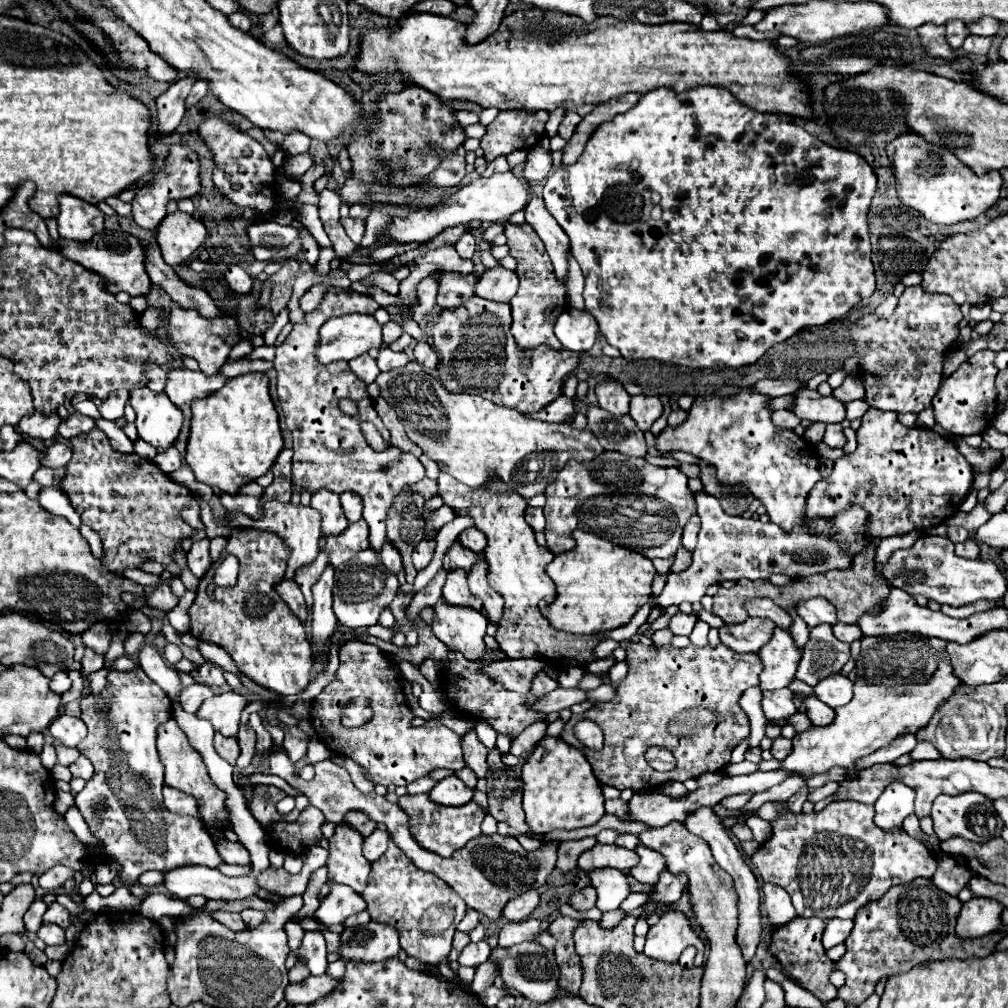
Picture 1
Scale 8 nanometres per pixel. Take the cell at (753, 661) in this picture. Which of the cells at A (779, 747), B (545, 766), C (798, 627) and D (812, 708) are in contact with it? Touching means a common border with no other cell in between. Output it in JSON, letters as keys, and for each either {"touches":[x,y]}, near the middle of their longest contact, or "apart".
{"A":"apart","B":{"touches":[585,756]},"C":"apart","D":"apart"}

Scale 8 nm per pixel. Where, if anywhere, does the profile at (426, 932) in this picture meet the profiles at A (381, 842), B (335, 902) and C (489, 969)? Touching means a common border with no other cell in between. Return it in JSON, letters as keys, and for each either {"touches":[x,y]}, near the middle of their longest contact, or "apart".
{"A":{"touches":[383,853]},"B":{"touches":[364,901]},"C":"apart"}

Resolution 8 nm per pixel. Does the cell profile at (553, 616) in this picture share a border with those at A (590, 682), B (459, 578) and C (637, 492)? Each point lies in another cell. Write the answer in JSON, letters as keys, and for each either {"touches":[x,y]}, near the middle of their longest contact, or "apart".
{"A":"apart","B":"apart","C":{"touches":[603,538]}}

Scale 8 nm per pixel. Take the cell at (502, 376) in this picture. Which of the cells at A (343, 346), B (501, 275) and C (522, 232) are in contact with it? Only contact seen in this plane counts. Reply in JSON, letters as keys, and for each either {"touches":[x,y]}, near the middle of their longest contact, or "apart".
{"A":"apart","B":{"touches":[491,299]},"C":{"touches":[517,341]}}

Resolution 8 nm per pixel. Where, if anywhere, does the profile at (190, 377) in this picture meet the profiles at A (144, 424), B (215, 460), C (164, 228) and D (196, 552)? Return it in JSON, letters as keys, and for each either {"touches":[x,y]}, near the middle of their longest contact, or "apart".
{"A":{"touches":[171,400]},"B":{"touches":[209,394]},"C":"apart","D":"apart"}

